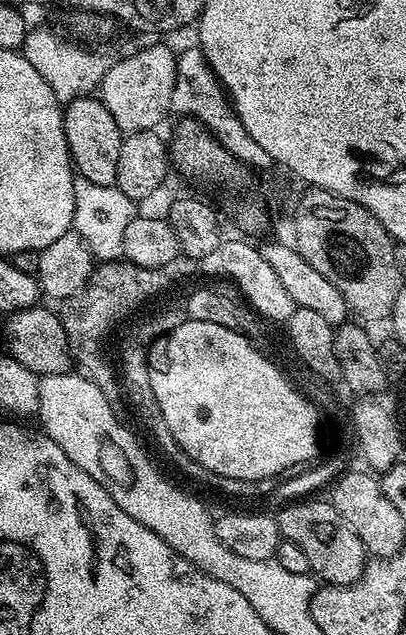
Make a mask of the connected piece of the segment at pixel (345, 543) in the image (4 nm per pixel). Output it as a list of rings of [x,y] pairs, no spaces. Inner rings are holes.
[[[308,498],[287,503],[280,512],[277,511],[276,520],[283,539],[296,548],[304,551],[304,556],[308,556],[308,564],[311,571],[323,583],[331,586],[350,586],[364,572],[368,555],[360,536],[344,524],[343,518],[336,512],[333,505],[328,500],[316,500]]]

